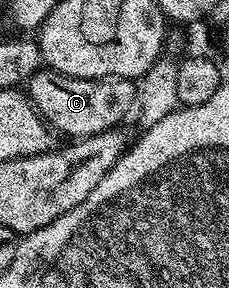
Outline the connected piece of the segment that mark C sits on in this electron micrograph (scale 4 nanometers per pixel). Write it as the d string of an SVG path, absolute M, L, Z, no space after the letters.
M41 68L26 83L25 90L52 131L72 134L75 140L116 129L118 122L137 106L137 86L129 78L74 78Z

